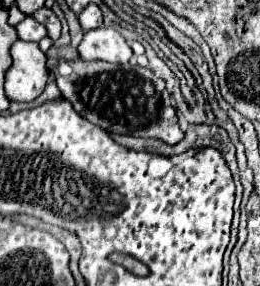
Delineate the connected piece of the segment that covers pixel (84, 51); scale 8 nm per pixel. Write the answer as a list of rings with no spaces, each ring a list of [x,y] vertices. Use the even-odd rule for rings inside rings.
[[[103,26],[85,32],[79,44],[79,54],[83,60],[105,60],[113,64],[123,64],[131,60],[133,50],[117,30]]]

